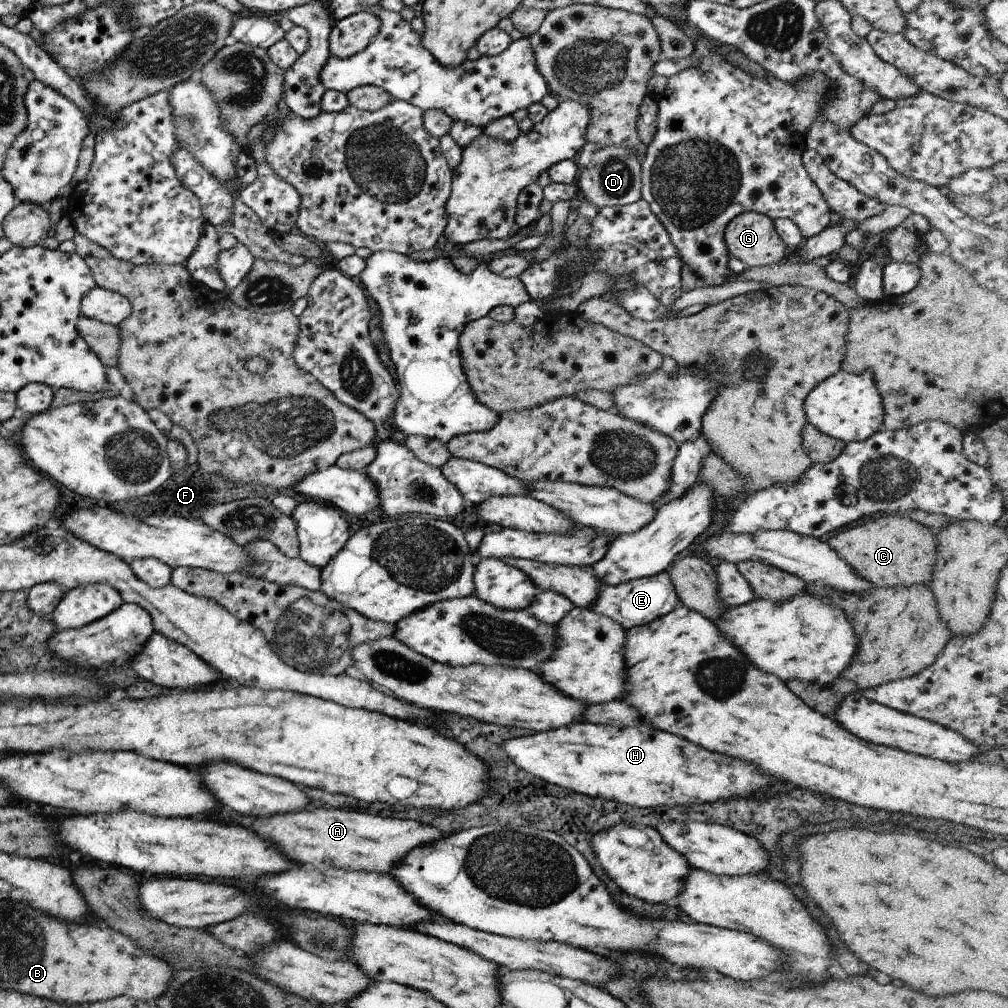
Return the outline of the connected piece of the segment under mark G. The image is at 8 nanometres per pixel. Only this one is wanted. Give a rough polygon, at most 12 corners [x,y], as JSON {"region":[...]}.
{"region":[[739,214],[723,235],[730,256],[747,267],[786,256],[773,220]]}

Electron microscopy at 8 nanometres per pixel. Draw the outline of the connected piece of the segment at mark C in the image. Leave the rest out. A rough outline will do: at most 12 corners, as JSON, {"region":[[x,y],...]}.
{"region":[[895,515],[827,543],[876,587],[931,584],[937,531]]}

